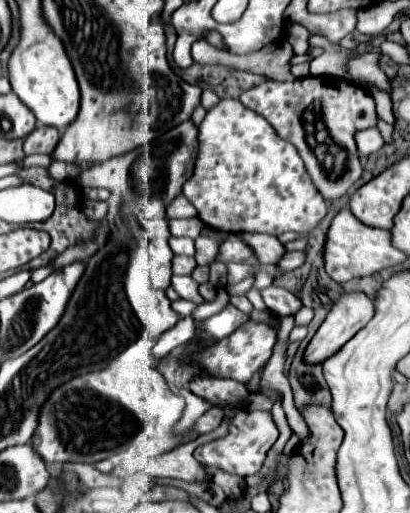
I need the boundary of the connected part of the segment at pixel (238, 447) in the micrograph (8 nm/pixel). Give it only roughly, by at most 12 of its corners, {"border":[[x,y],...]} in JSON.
{"border":[[239,410],[201,464],[257,474],[279,432],[269,412]]}

